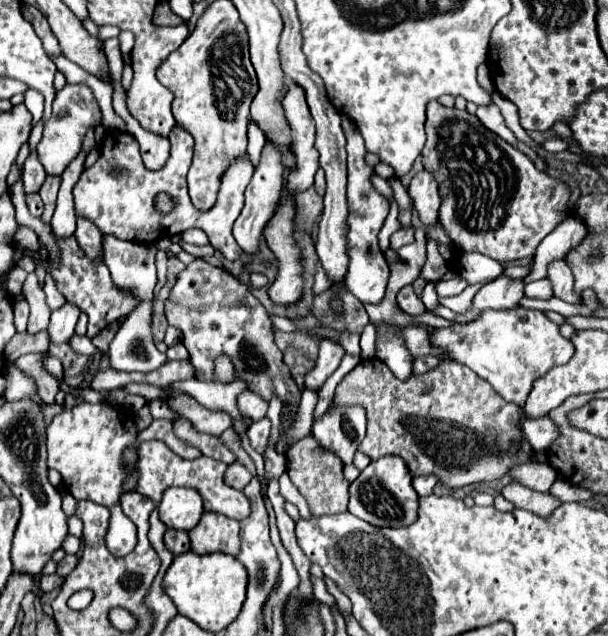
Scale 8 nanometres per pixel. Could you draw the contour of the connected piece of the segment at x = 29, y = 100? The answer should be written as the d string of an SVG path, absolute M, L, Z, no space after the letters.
M29 89L24 94L24 104L32 114L32 127L34 127L42 118L44 97L38 91Z

